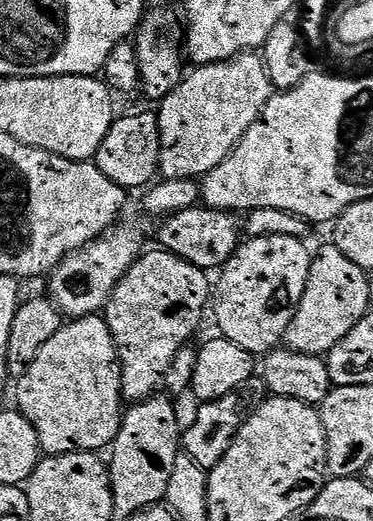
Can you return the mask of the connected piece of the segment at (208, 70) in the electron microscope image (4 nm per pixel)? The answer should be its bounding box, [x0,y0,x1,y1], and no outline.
[158,53,273,179]

